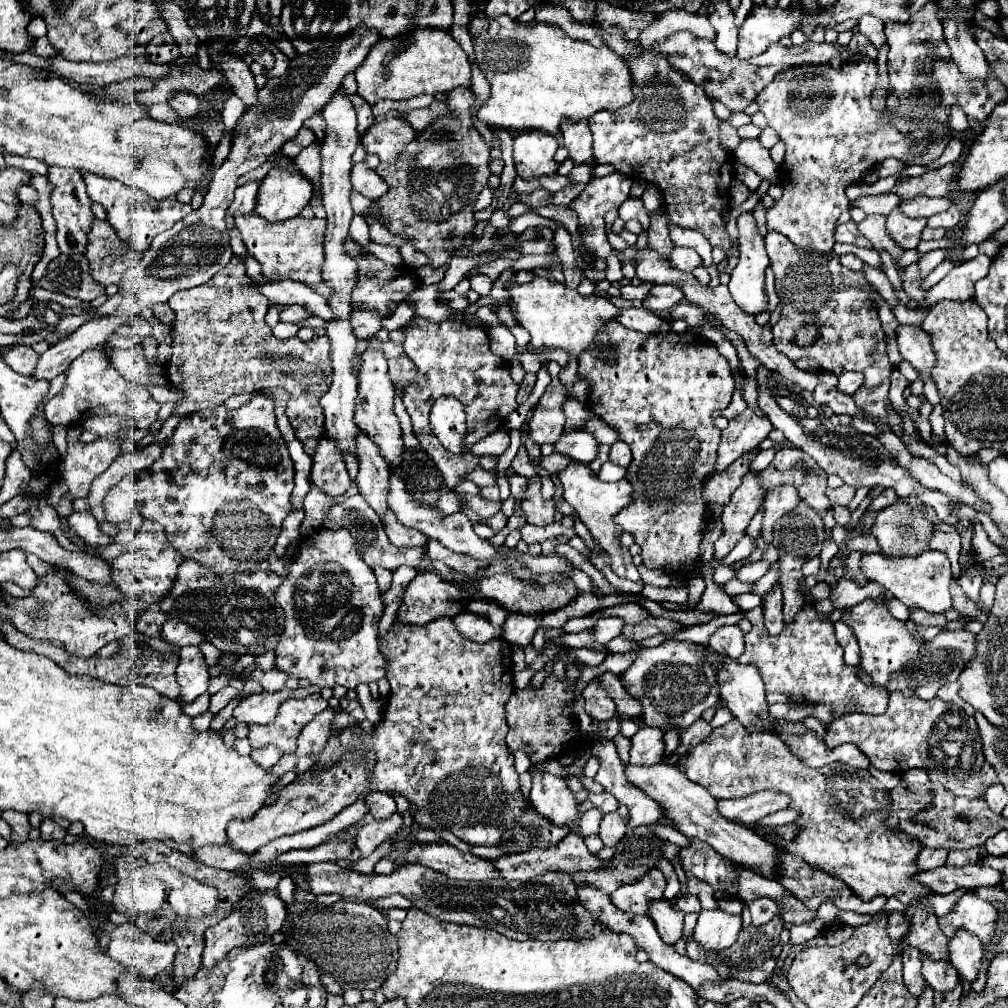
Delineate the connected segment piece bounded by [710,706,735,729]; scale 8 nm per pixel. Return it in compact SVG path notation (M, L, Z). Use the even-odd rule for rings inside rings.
M719 706L716 710L716 713L713 717L713 719L710 722L710 725L712 729L718 728L731 720L733 720L735 717L730 712L730 710L725 706Z

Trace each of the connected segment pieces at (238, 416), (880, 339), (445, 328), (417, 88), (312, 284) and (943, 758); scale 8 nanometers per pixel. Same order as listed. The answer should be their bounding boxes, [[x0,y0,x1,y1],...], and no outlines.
[[104,393,294,575],[764,231,894,423],[402,321,518,445],[356,29,470,105],[236,213,332,295],[824,691,988,797]]

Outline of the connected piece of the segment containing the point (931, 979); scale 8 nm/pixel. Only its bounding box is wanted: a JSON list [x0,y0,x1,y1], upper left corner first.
[921,955,960,991]

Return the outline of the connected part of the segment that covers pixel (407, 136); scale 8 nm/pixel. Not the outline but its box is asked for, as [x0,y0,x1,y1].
[360,117,414,163]

